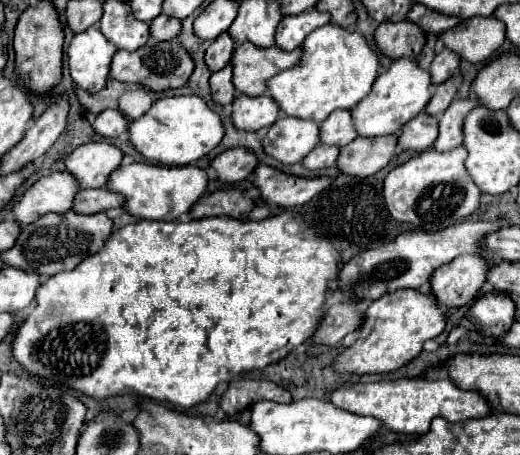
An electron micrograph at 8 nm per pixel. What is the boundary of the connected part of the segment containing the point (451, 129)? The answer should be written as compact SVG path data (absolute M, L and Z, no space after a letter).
M454 99L452 105L440 115L440 125L438 125L438 139L434 141L432 149L438 153L446 153L458 145L462 145L462 133L460 133L460 123L464 121L468 109L476 107L476 99Z

